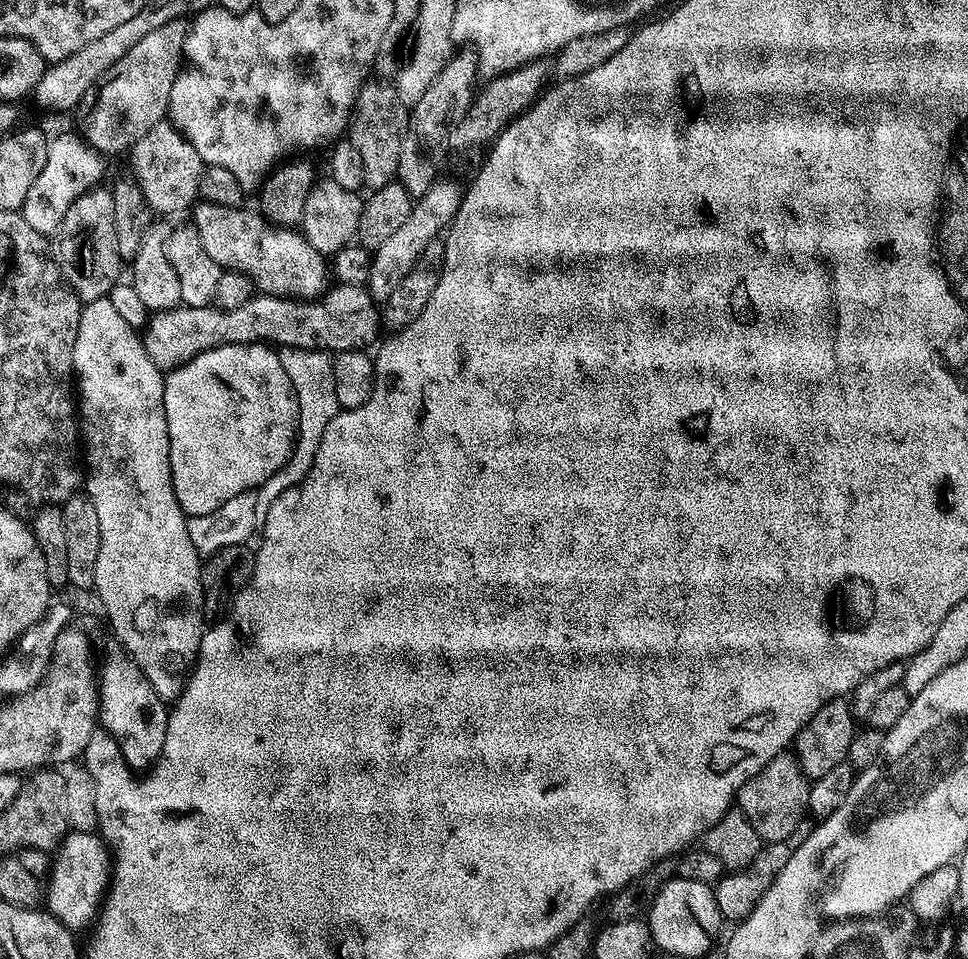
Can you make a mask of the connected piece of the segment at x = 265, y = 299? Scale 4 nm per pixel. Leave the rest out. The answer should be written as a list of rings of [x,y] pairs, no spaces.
[[[339,283],[336,288],[327,289],[318,298],[297,298],[256,294],[242,306],[221,308],[211,304],[206,307],[186,307],[180,305],[170,311],[155,313],[145,327],[142,339],[151,361],[163,372],[169,372],[192,360],[198,353],[222,345],[267,343],[280,348],[326,351],[330,354],[348,352],[350,349],[363,349],[372,343],[380,329],[380,316],[374,310],[375,303],[365,287]]]

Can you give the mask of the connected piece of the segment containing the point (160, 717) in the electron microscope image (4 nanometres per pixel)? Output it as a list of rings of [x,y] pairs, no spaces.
[[[135,666],[127,667],[110,668],[105,674],[103,672],[102,681],[99,683],[99,723],[103,731],[116,739],[129,768],[148,770],[162,754],[169,709],[165,701],[154,698],[150,682],[142,674],[142,670]]]

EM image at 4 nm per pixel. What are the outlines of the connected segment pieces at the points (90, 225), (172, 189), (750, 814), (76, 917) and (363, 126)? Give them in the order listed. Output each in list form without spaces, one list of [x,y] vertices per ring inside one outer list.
[[[107,187],[83,192],[72,203],[70,210],[62,218],[58,239],[54,244],[54,255],[60,265],[60,274],[67,284],[75,290],[81,301],[102,300],[109,295],[121,279],[122,261],[116,255],[113,240],[114,226],[109,220],[114,210],[112,193]]]
[[[167,119],[160,120],[143,134],[131,147],[130,156],[136,170],[134,174],[137,183],[153,213],[187,213],[197,203],[195,200],[200,196],[200,180],[204,177],[205,162],[191,142]]]
[[[791,751],[779,752],[762,771],[747,780],[736,795],[735,803],[746,814],[750,826],[758,830],[764,844],[782,842],[794,834],[798,825],[805,823],[808,809],[810,781]]]
[[[70,832],[57,851],[57,858],[52,868],[52,876],[48,878],[46,892],[46,906],[64,927],[73,932],[89,928],[97,921],[102,908],[103,900],[111,885],[111,875],[114,869],[114,860],[107,841],[99,833]]]
[[[369,79],[360,88],[360,93],[356,99],[356,106],[352,109],[352,119],[346,129],[346,138],[358,150],[358,154],[362,157],[362,163],[366,173],[364,179],[365,185],[369,189],[375,190],[393,183],[397,179],[396,171],[398,170],[398,154],[402,150],[402,136],[404,129],[408,127],[409,105],[402,102],[402,98],[398,96],[396,84],[384,80]]]

